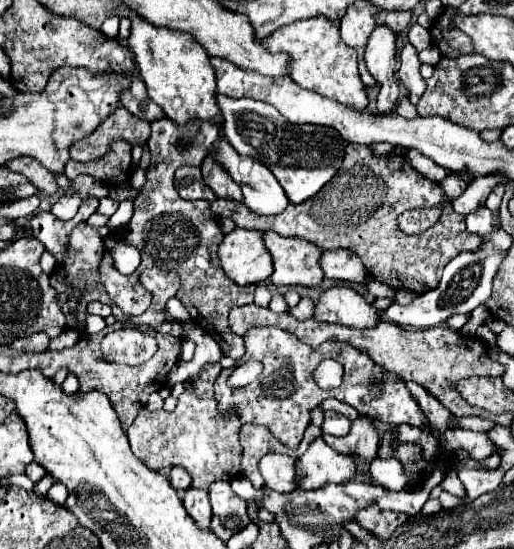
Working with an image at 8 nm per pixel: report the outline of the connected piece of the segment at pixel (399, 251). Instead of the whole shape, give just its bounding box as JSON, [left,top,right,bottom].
[211,142,481,294]

